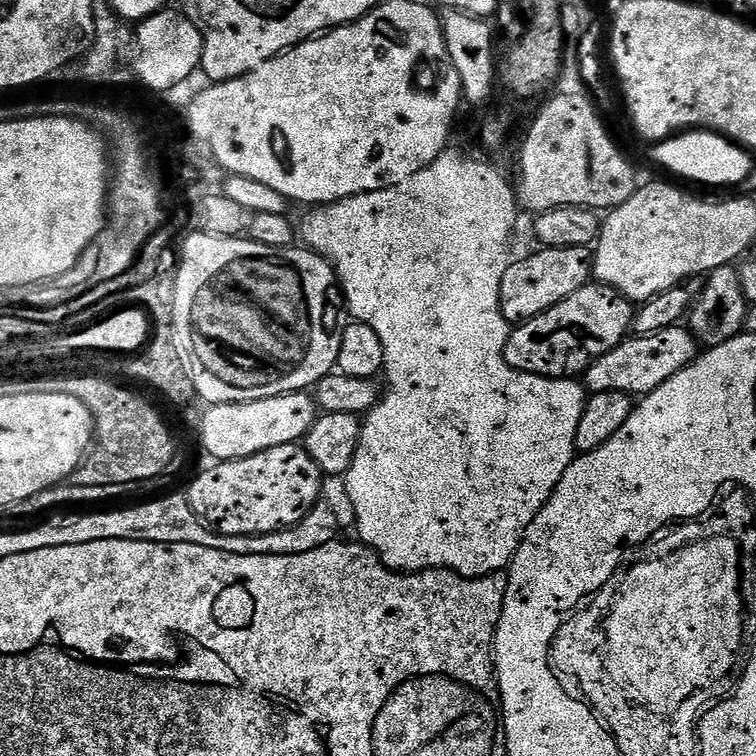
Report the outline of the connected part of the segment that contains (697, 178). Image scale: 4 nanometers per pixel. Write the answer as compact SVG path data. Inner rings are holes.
M688 130L673 135L655 145L652 156L664 168L669 168L676 176L684 180L693 180L696 184L713 184L724 188L727 184L741 184L753 175L753 153L749 149L721 136L711 130Z

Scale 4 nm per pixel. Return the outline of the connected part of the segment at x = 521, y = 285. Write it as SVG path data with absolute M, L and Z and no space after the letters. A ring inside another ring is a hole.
M591 247L586 248L545 248L528 256L525 260L517 259L509 264L502 278L500 287L500 312L508 319L509 325L519 326L525 320L532 320L538 314L550 310L550 306L558 306L570 294L584 287L593 279Z

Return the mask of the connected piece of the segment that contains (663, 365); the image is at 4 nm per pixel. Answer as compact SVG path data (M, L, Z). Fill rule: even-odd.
M684 326L658 330L649 336L633 335L614 350L599 356L583 373L582 383L589 393L625 392L627 396L643 398L658 390L658 386L674 378L674 374L686 366L695 364L697 355L698 341Z

